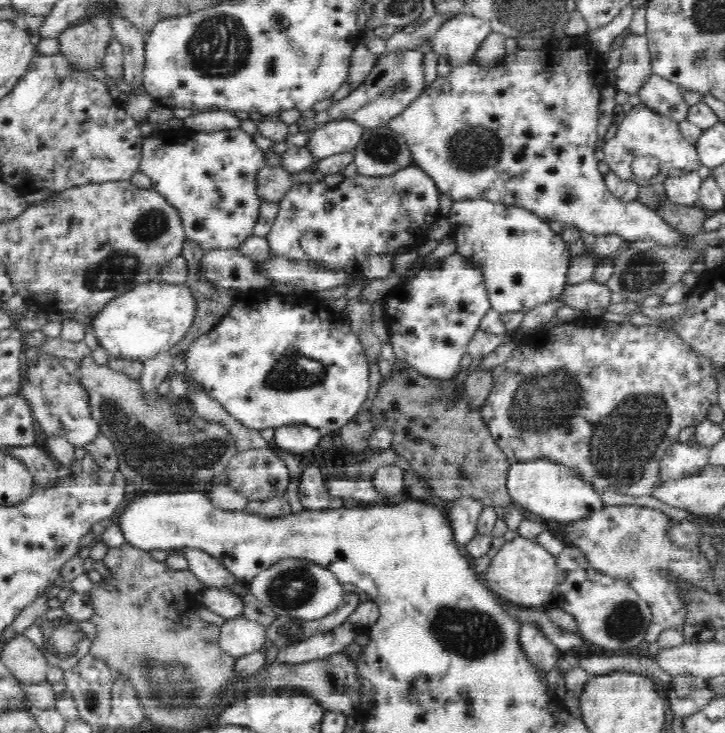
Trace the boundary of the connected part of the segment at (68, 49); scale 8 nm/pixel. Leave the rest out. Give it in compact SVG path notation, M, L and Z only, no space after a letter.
M108 13L96 15L57 36L59 54L72 70L83 73L102 67L106 49L114 38L110 21Z

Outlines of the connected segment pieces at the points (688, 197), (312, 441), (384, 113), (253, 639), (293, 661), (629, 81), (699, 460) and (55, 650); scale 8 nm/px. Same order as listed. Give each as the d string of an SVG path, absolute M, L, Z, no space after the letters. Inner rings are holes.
M698 172L678 178L668 178L664 183L665 193L672 204L696 207L702 192L702 184L704 180Z
M306 425L277 429L275 439L272 441L275 448L301 458L306 458L311 450L318 448L325 437L324 432Z
M418 48L397 51L395 55L378 57L369 75L362 84L358 85L346 98L334 100L333 105L325 111L316 113L314 118L302 119L304 132L298 132L288 137L290 147L307 148L311 136L316 129L336 121L352 121L364 130L374 130L388 125L396 116L400 116L412 103L415 103L425 93L424 82L424 53Z
M243 614L225 620L219 627L219 648L233 660L248 658L266 649L267 627Z
M344 623L336 628L332 634L316 635L308 642L294 644L290 648L284 648L278 653L276 664L279 666L304 666L312 662L326 660L333 654L342 653L343 649L355 639L354 627Z
M628 35L620 49L621 63L614 70L617 76L615 89L628 96L638 96L654 75L647 37Z
M676 443L664 455L660 463L661 481L697 475L709 461L709 450L698 443Z
M61 607L59 609L49 608L28 627L24 635L41 652L44 652L50 667L60 668L65 673L78 668L78 664L88 656L88 653L92 652L92 646L97 639L97 629L90 621L72 621Z

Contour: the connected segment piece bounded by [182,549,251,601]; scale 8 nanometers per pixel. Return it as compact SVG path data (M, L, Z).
M184 549L182 554L189 562L189 570L205 588L224 591L241 601L250 596L249 582L244 578L237 578L211 554L198 549Z

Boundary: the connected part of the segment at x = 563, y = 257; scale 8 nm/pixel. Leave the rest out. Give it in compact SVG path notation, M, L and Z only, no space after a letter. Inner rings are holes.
M482 200L454 203L447 219L450 223L450 236L457 246L455 252L470 265L480 269L491 309L499 315L522 313L525 316L542 304L558 300L566 292L570 285L567 278L574 256L570 252L570 243L562 240L560 232L554 233L549 220L518 207Z

